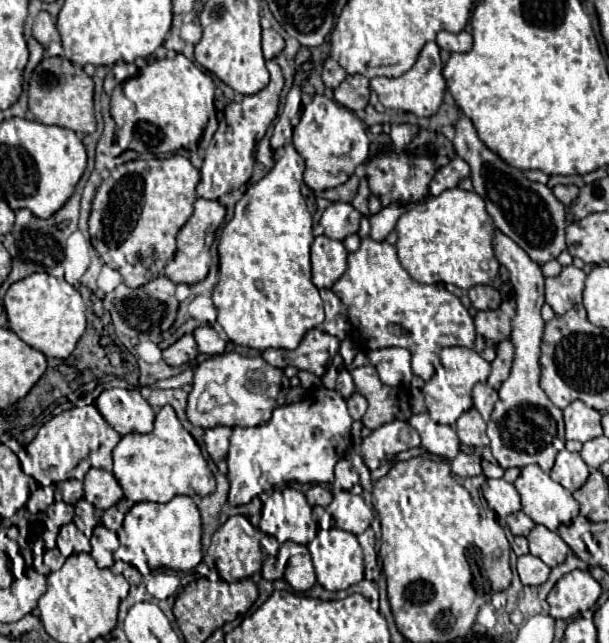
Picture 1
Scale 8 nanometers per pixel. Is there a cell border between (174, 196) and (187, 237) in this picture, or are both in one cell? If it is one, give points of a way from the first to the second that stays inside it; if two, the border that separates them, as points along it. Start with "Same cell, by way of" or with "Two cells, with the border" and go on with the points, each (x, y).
Two cells, with the border (164, 276), (167, 263), (172, 261), (175, 256), (177, 233), (193, 214), (194, 204), (198, 197)

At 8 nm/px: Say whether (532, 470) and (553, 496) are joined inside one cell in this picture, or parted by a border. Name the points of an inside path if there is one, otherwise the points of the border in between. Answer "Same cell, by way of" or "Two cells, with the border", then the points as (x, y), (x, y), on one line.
Same cell, by way of (545, 492)

